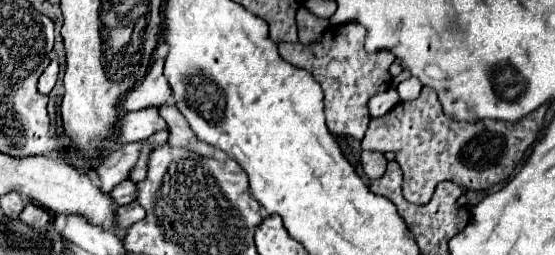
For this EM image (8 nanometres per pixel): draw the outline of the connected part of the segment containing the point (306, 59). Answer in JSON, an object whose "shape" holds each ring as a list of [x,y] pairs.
{"shape":[[[355,22],[329,26],[323,34],[321,42],[313,44],[289,44],[279,42],[279,54],[285,62],[309,70],[317,82],[323,86],[325,92],[325,116],[327,116],[327,128],[337,136],[353,136],[357,140],[363,138],[367,124],[371,120],[369,116],[369,98],[373,94],[385,92],[389,88],[391,76],[389,66],[393,64],[395,56],[389,50],[379,50],[373,54],[367,54],[363,50],[365,40],[365,28]]]}

